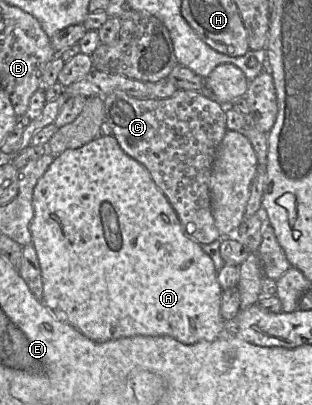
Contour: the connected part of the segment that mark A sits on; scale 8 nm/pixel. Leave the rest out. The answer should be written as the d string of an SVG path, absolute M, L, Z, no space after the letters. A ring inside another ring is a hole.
M99 136L80 148L66 150L56 157L34 188L33 209L31 236L42 271L42 302L52 314L64 314L65 321L88 339L94 342L107 342L137 335L167 335L183 344L194 344L215 340L228 331L230 324L223 319L220 311L223 290L212 258L203 251L201 244L185 234L177 213L148 170L128 156L114 136Z

